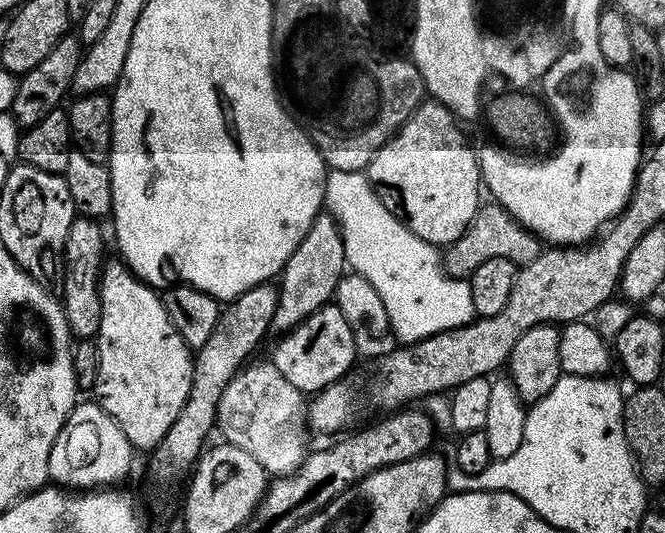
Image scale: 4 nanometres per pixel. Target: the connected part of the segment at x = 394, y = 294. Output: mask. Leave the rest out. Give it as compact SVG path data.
M329 171L324 177L324 203L330 215L340 223L347 267L355 275L366 278L366 282L370 282L370 286L378 290L378 298L382 298L382 306L386 306L391 335L396 335L401 345L416 344L427 336L472 323L476 311L470 298L468 281L455 280L453 276L444 273L441 253L433 245L418 238L398 218L394 218L394 214L390 214L386 206L382 206L364 172Z

